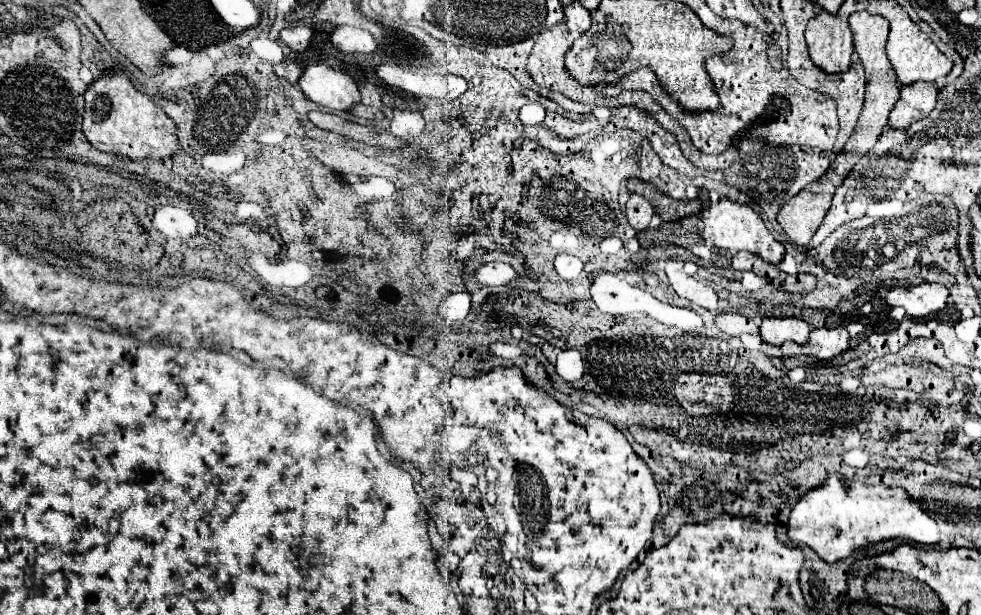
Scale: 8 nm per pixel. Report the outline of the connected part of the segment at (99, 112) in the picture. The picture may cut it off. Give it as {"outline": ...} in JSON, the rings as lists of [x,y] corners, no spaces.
{"outline":[[[110,73],[96,79],[84,97],[86,109],[82,131],[94,149],[110,155],[124,155],[132,161],[162,161],[180,149],[174,121],[152,99],[148,99],[148,95],[136,91],[126,75]]]}

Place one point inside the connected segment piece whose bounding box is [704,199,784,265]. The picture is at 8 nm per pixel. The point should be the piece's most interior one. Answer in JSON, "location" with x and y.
{"location":[732,226]}

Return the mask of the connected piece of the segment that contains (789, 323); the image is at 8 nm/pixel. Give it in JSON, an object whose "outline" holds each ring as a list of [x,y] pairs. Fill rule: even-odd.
{"outline":[[[766,317],[760,325],[760,339],[768,345],[780,347],[786,341],[796,341],[804,345],[808,341],[810,325],[802,319],[792,317]]]}

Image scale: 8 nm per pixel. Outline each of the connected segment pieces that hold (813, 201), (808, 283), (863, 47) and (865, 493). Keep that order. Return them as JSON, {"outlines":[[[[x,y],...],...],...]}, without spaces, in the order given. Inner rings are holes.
{"outlines":[[[[830,167],[826,175],[784,203],[776,219],[792,243],[806,245],[812,239],[830,207],[834,191],[844,179],[836,177],[836,171]]],[[[796,275],[796,277],[782,277],[782,291],[786,293],[810,293],[816,287],[814,275]]],[[[858,11],[858,13],[850,15],[850,31],[854,35],[854,51],[858,53],[860,63],[864,65],[864,71],[866,71],[866,99],[864,99],[864,107],[858,117],[854,135],[850,137],[850,145],[844,147],[844,153],[866,155],[878,141],[880,131],[888,121],[888,113],[892,111],[894,103],[898,101],[900,87],[898,87],[898,79],[890,67],[890,61],[886,57],[886,51],[884,51],[886,37],[888,37],[888,21],[880,15],[872,15],[868,11]],[[852,143],[856,143],[856,145],[852,145]]],[[[832,475],[828,481],[818,487],[810,489],[792,509],[790,521],[788,521],[788,537],[796,545],[808,545],[820,559],[826,563],[838,563],[852,555],[856,549],[872,549],[876,543],[888,541],[888,539],[910,539],[920,545],[938,545],[940,543],[940,531],[936,521],[926,515],[920,507],[918,501],[912,501],[902,489],[890,489],[884,485],[862,485],[862,483],[852,483],[852,489],[838,477]]]]}

